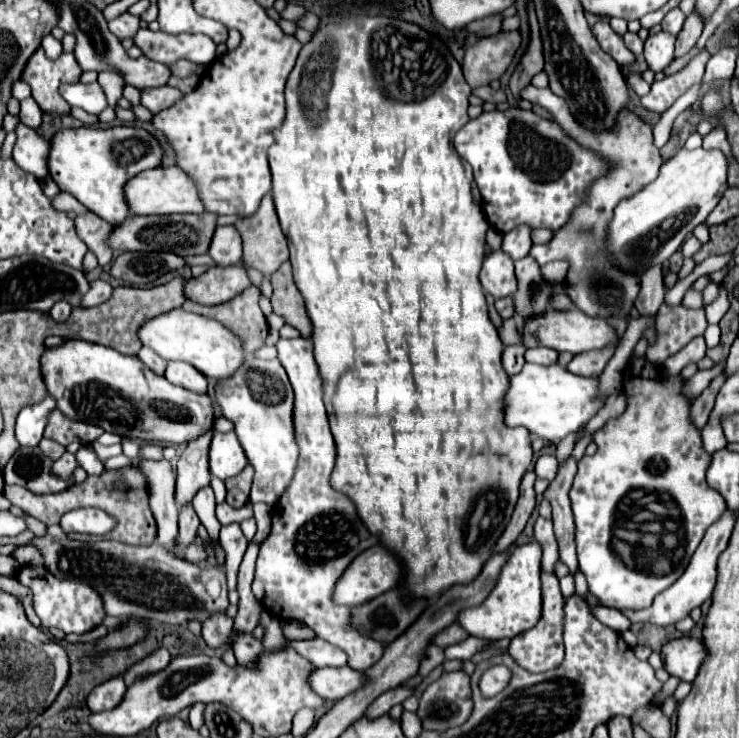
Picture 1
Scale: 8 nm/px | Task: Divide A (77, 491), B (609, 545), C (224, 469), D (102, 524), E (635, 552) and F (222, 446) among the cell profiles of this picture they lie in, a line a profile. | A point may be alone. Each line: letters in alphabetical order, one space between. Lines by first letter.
A
B E
C F
D

